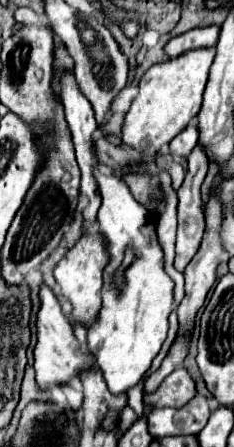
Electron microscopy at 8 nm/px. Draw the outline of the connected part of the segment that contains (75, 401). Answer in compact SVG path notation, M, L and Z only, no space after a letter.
M70 384L61 385L60 388L64 391L66 395L68 393L69 396L71 396L68 397L71 407L76 411L80 410L83 402L83 393L74 390Z

